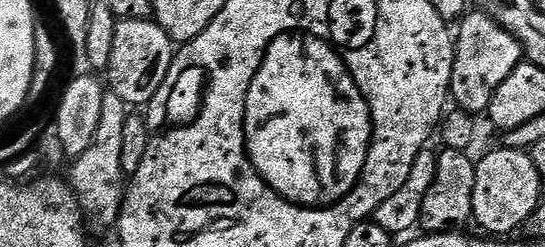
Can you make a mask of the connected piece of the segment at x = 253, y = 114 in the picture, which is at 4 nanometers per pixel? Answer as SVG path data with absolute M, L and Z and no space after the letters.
M300 31L276 37L267 47L255 79L251 79L245 104L245 149L258 175L283 199L307 209L323 209L342 201L356 187L371 142L369 105L328 40Z

